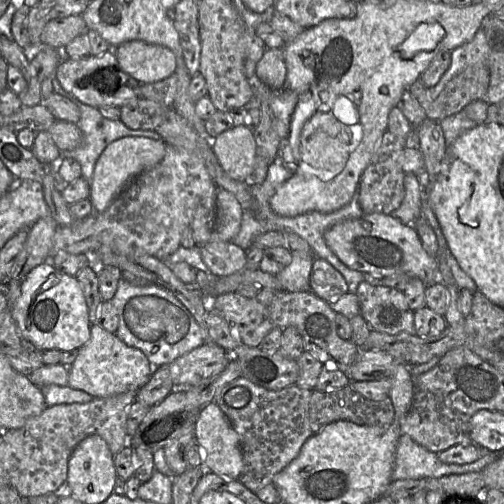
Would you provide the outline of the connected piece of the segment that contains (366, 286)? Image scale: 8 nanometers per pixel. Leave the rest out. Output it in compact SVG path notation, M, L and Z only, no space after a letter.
M362 281L356 296L360 315L371 330L390 335L414 334L414 311L408 306L403 292Z

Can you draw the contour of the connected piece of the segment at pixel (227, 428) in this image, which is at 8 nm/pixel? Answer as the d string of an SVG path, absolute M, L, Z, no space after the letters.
M213 402L198 413L195 442L204 452L207 471L221 477L238 479L243 466L239 437L229 419Z

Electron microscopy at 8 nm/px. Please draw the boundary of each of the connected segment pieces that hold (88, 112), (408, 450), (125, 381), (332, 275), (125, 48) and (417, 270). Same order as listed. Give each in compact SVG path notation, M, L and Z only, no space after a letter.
M53 72L50 74L50 78L52 79L54 92L67 97L71 101L73 101L80 109L80 119L76 123L77 126L80 128L80 130L83 133L83 142L80 146L77 148L71 150L71 151L63 151L62 152L62 159L65 157L73 158L76 161L79 162L82 169L82 177L85 178L89 183L91 187L91 182L93 178L94 168L96 165L96 162L102 152L105 150L105 148L112 143L115 140L118 140L123 137L127 136L140 136L140 137L146 137L153 140L160 140L161 136L153 130L133 130L129 127L127 127L120 119L119 120L111 120L106 117L104 117L101 112L99 111L99 108L96 108L94 106L87 105L80 101L76 96L73 94L67 92L62 85L59 83L58 79L56 79L56 72Z
M401 434L395 453L392 481L480 472L499 455L500 453L493 451L484 451L483 456L475 462L446 464L439 459L438 453L419 445L408 434Z
M99 324L91 325L91 338L78 350L73 364L69 366L68 386L83 390L95 397L110 397L128 391L138 391L151 377L154 367L137 348L128 346Z
M315 258L310 273L310 290L330 303L348 292L346 280L329 262Z
M131 40L113 49L121 69L140 83L161 81L176 70L176 56L165 46Z
M363 214L360 218L343 221L327 229L324 233L324 240L339 260L352 270L383 276L406 274L412 279L421 280L426 286L438 281L439 264L437 258L431 256L424 249L414 226L406 225L391 215Z

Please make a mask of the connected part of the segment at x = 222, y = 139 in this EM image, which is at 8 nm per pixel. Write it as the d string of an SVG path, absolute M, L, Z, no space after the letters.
M233 126L222 132L212 139L212 148L229 177L250 182L257 153L256 140L250 127Z

